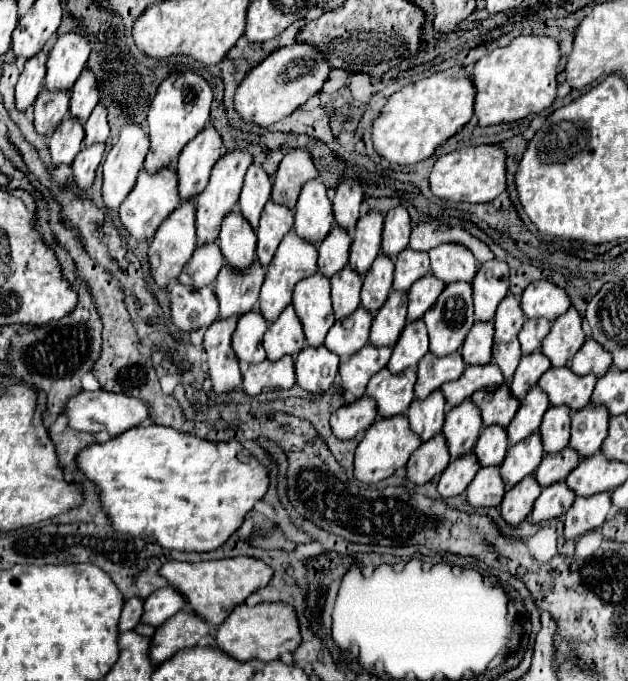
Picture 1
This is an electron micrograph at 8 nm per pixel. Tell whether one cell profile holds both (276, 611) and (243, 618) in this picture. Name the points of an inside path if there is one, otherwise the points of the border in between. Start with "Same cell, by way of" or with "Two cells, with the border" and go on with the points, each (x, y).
Same cell, by way of (259, 611)

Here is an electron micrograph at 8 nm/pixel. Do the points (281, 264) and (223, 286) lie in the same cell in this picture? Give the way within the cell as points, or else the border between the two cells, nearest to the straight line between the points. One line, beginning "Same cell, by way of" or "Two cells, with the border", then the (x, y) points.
Two cells, with the border (257, 310), (258, 301), (260, 298), (260, 289), (262, 288), (266, 276), (266, 269)

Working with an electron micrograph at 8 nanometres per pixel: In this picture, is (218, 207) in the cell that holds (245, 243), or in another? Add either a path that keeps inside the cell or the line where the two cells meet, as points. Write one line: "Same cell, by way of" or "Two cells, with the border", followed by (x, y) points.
Two cells, with the border (218, 243), (221, 224), (222, 221), (224, 221), (224, 217), (228, 213), (232, 213), (232, 211), (235, 208), (237, 208)

